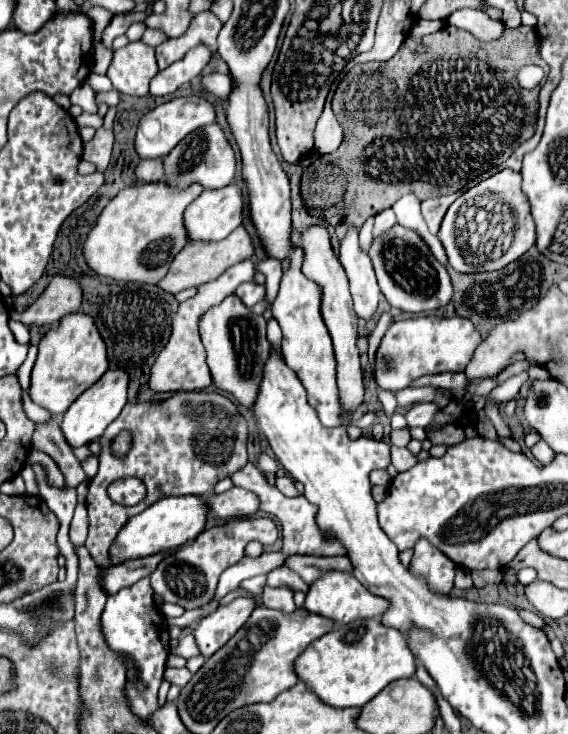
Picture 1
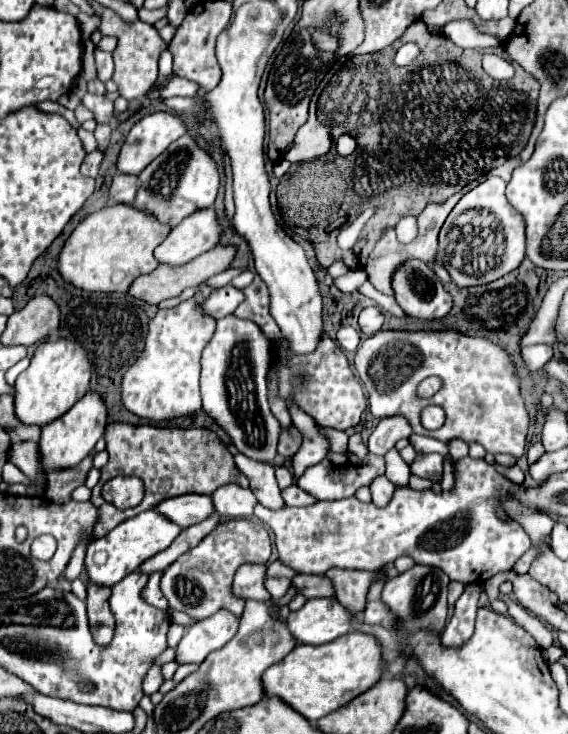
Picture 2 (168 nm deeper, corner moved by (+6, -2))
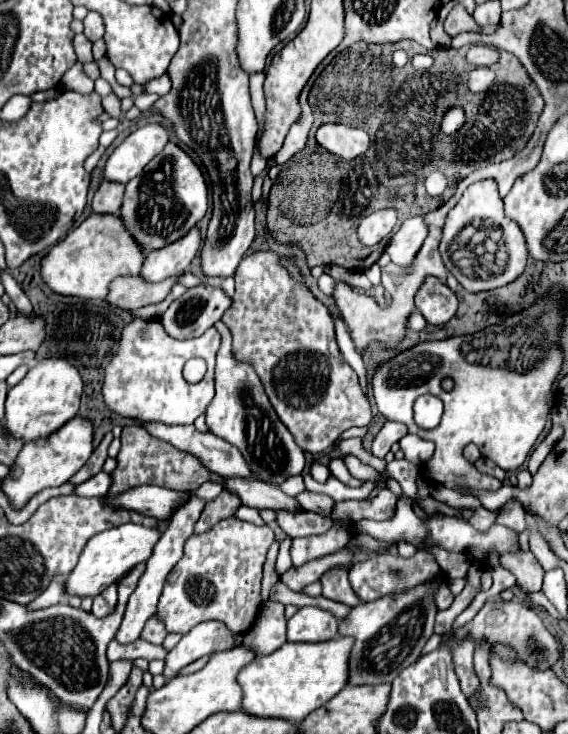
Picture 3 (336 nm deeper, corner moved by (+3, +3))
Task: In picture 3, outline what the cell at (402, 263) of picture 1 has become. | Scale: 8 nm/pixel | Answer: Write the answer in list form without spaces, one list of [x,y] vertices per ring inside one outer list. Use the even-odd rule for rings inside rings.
[[[427,277],[415,295],[415,307],[427,323],[443,325],[455,315],[457,297],[441,279]]]

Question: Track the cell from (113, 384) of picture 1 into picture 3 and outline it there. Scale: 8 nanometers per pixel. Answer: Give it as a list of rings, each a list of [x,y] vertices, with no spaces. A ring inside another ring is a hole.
[[[73,417],[59,429],[59,433],[53,433],[53,437],[43,441],[31,441],[25,443],[19,451],[15,463],[11,465],[9,475],[1,481],[1,491],[7,495],[13,509],[23,509],[33,495],[47,487],[59,487],[67,483],[89,459],[93,451],[93,427],[83,417]]]

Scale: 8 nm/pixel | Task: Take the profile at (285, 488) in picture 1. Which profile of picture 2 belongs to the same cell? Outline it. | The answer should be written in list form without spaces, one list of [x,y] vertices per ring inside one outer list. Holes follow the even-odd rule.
[[[296,484],[284,488],[284,490],[282,490],[282,498],[284,498],[284,502],[286,502],[288,506],[310,506],[310,504],[316,502],[316,498],[312,498],[308,492],[300,490]]]

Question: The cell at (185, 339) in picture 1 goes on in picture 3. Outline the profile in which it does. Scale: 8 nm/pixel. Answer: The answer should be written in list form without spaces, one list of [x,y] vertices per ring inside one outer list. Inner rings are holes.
[[[133,319],[123,331],[119,339],[119,349],[115,357],[105,367],[105,379],[101,387],[101,395],[105,405],[121,417],[143,419],[143,421],[161,421],[167,425],[189,425],[213,399],[213,367],[215,367],[215,353],[219,349],[219,333],[217,329],[207,329],[201,337],[179,341],[169,337],[159,321],[143,321]],[[201,357],[209,363],[205,377],[191,385],[183,379],[183,365],[193,359]]]

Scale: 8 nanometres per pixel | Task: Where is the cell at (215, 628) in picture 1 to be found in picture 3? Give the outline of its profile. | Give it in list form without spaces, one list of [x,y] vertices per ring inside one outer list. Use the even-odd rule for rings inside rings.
[[[219,621],[199,623],[187,635],[183,635],[183,639],[177,643],[173,651],[167,653],[163,677],[171,679],[195,659],[215,653],[215,651],[233,649],[239,643],[241,643],[241,637],[231,633],[223,623]]]

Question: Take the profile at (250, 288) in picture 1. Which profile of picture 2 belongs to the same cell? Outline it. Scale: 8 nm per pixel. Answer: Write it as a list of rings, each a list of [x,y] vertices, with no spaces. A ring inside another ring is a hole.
[[[228,284],[210,294],[210,298],[204,302],[204,310],[218,320],[226,314],[232,314],[240,306],[240,302],[244,302],[244,292]]]

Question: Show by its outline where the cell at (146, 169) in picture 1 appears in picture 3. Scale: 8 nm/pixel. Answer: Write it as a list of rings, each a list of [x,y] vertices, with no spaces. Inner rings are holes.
[[[103,181],[93,195],[93,203],[91,203],[93,213],[97,213],[97,215],[117,215],[119,205],[123,201],[123,193],[125,193],[123,185]]]

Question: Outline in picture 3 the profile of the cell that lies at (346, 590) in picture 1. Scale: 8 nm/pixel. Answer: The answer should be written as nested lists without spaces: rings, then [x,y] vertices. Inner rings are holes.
[[[301,607],[287,621],[287,641],[319,643],[337,637],[337,619],[319,607]]]

